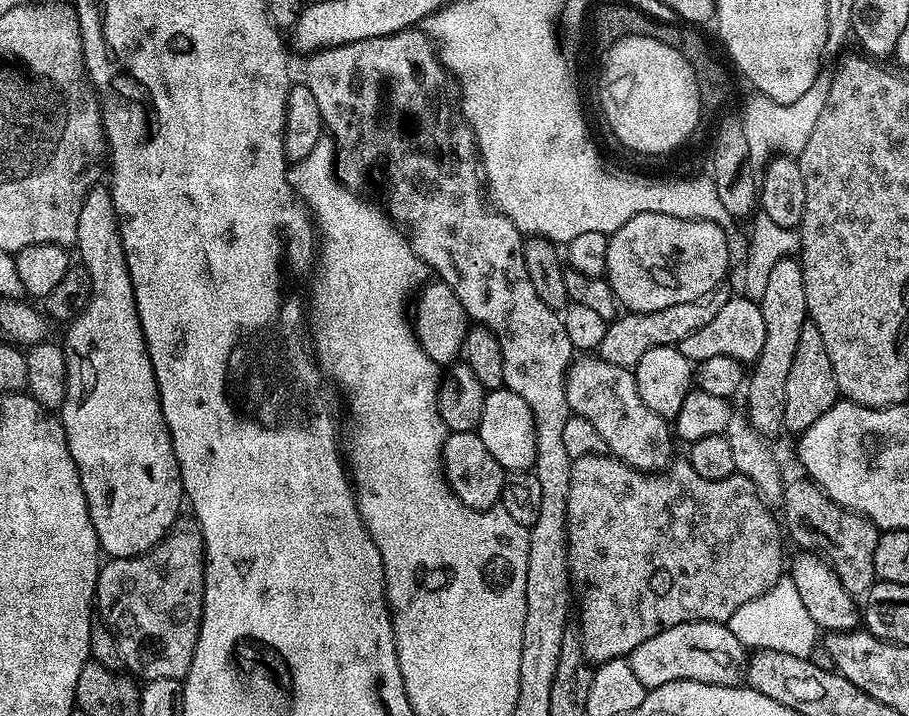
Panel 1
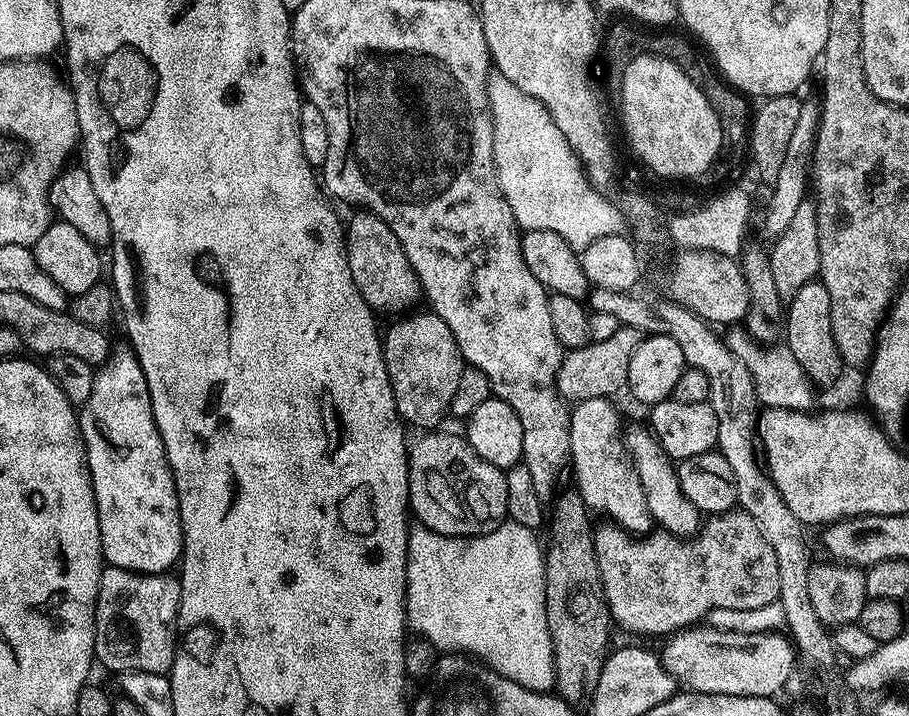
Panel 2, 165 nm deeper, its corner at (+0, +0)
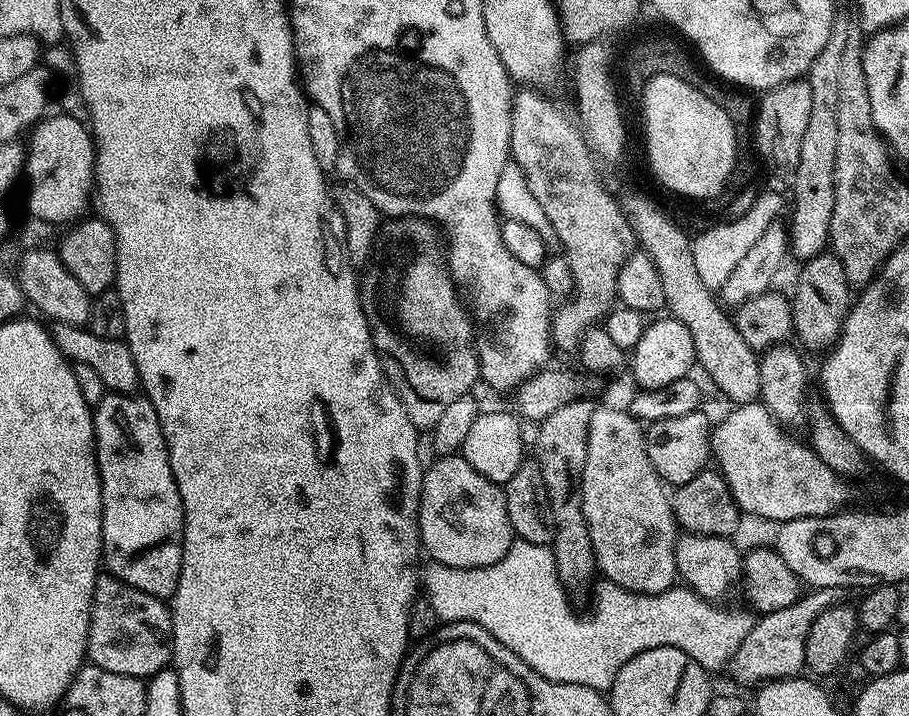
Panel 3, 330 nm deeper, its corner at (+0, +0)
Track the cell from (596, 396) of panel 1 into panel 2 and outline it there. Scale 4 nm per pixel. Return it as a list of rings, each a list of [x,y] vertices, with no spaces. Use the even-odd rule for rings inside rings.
[[[636,424],[632,429],[623,433],[624,444],[628,447],[628,454],[631,456],[634,466],[638,470],[638,478],[642,482],[642,488],[646,494],[646,506],[648,513],[652,516],[653,521],[663,531],[670,532],[675,536],[691,538],[700,531],[702,523],[702,514],[686,498],[682,492],[682,482],[676,473],[676,464],[662,450],[658,438],[652,433],[651,427]]]

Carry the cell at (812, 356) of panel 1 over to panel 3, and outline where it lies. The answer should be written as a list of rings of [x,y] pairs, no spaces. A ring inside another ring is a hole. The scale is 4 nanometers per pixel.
[[[825,250],[820,255],[803,261],[801,268],[804,269],[796,280],[796,289],[790,292],[794,336],[810,351],[823,353],[831,349],[840,337],[840,332],[844,329],[844,320],[854,300],[854,292],[842,270],[842,262],[833,256],[831,251]]]

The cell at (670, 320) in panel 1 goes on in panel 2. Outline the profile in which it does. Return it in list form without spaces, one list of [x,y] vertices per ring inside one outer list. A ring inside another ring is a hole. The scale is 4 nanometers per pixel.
[[[620,327],[610,334],[610,338],[592,340],[586,346],[571,349],[560,363],[556,375],[556,388],[569,402],[579,402],[586,398],[605,398],[608,388],[627,389],[630,374],[630,358],[639,346],[642,334],[634,328]]]

